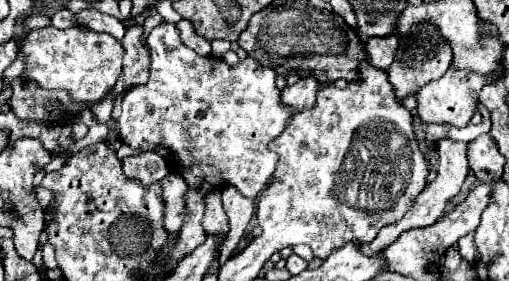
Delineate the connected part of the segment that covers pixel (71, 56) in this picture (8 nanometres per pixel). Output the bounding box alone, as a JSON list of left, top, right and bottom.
[22,28,122,102]

